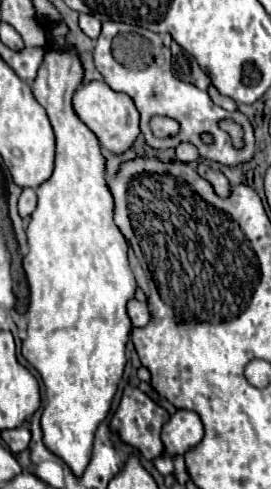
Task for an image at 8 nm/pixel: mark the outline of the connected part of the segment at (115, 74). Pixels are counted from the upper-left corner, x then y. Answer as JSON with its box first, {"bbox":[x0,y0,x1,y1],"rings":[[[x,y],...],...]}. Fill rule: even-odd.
{"bbox":[95,21,255,165],"rings":[[[105,21],[101,35],[95,43],[95,67],[99,69],[99,73],[103,75],[105,83],[111,89],[123,91],[135,101],[135,105],[141,113],[141,131],[145,133],[147,145],[151,145],[155,149],[169,149],[169,147],[177,147],[181,141],[189,141],[199,149],[203,159],[219,161],[223,165],[237,165],[237,163],[249,161],[253,157],[255,139],[253,139],[253,127],[251,127],[249,119],[239,111],[229,113],[229,111],[217,107],[209,99],[207,91],[201,91],[195,85],[183,83],[177,77],[173,77],[171,75],[171,53],[155,33],[149,33],[145,29],[141,29],[137,33],[137,31],[133,31],[133,25]],[[157,55],[163,57],[161,65],[155,63]],[[155,115],[167,115],[167,117],[175,119],[181,125],[179,133],[175,137],[165,137],[165,139],[155,137],[149,127],[149,121]],[[223,119],[233,119],[235,123],[239,123],[243,127],[243,149],[235,149],[229,133],[225,133],[219,127],[219,123]],[[207,131],[213,137],[213,141],[209,145],[201,139],[201,135]]]}

